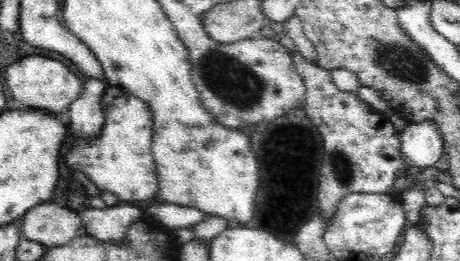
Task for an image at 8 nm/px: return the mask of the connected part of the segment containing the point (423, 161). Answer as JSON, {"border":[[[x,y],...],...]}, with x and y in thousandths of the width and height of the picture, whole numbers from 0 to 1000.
{"border":[[[926,464],[917,475],[887,475],[870,506],[872,602],[885,648],[930,648],[963,586],[963,521],[952,475]]]}

